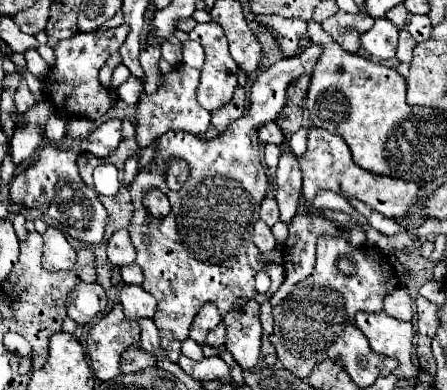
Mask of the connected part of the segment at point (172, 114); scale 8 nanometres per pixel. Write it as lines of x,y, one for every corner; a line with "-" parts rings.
184,63
176,65
170,73
164,75
162,91
156,91
152,95
141,93
138,101
138,113
136,113
136,127
138,135
136,141
140,147
150,145
166,131
186,131
186,133
204,133
210,125
210,111
198,105
196,101
196,87
198,87
200,71
194,67
188,67

